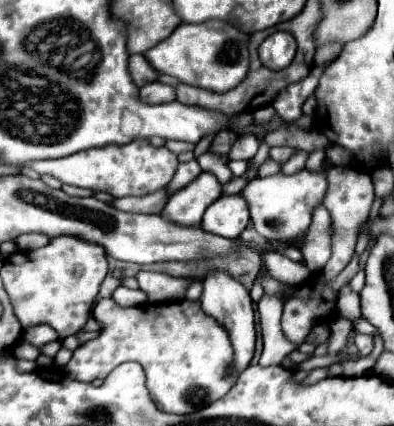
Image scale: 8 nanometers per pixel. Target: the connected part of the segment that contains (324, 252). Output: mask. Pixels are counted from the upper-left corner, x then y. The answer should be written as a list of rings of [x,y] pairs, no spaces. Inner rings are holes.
[[[323,205],[313,213],[313,223],[309,227],[307,239],[301,247],[305,265],[311,272],[320,271],[331,257],[331,216]]]

